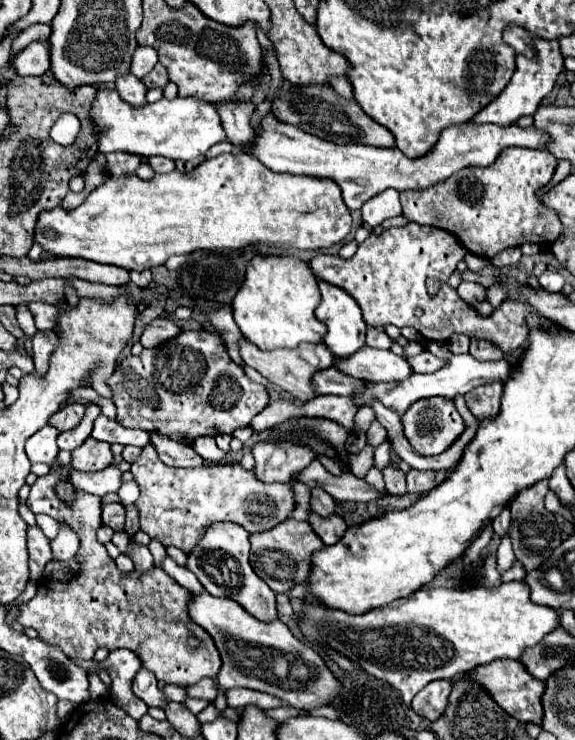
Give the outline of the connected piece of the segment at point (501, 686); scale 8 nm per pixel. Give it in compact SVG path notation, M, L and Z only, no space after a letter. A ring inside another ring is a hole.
M491 661L491 665L481 665L475 669L475 681L479 681L499 705L511 713L519 723L543 723L543 691L545 691L545 681L539 681L533 677L521 661Z

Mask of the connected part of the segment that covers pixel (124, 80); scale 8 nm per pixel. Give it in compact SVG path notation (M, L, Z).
M127 73L127 77L119 77L119 81L115 81L115 87L121 99L129 105L147 105L147 87L141 83L141 79L135 79L131 73Z

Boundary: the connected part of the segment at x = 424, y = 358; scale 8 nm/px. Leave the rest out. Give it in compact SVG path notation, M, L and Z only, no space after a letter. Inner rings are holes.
M423 351L421 355L407 357L407 359L411 361L411 365L415 365L415 373L435 373L437 369L441 369L449 363L447 359L439 359L435 355L431 355L429 351Z

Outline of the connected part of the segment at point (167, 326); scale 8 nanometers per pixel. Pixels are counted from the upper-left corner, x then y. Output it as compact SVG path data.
M159 317L159 319L153 319L145 327L145 331L141 335L141 345L143 347L157 347L157 345L177 337L179 333L181 333L181 327L177 327L171 319L161 319Z

